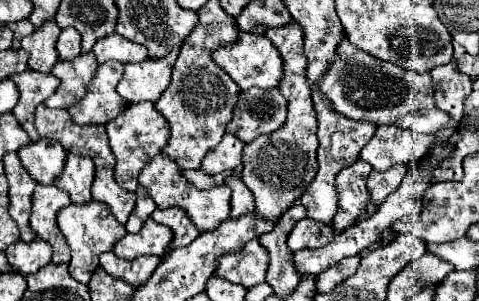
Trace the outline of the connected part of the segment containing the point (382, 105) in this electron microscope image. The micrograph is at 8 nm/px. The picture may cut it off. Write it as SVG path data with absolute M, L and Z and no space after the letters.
M343 39L337 47L335 61L329 63L321 81L319 93L325 95L333 107L355 121L371 121L375 125L391 125L401 115L421 107L433 107L433 89L429 73L413 73L393 63L381 61Z

